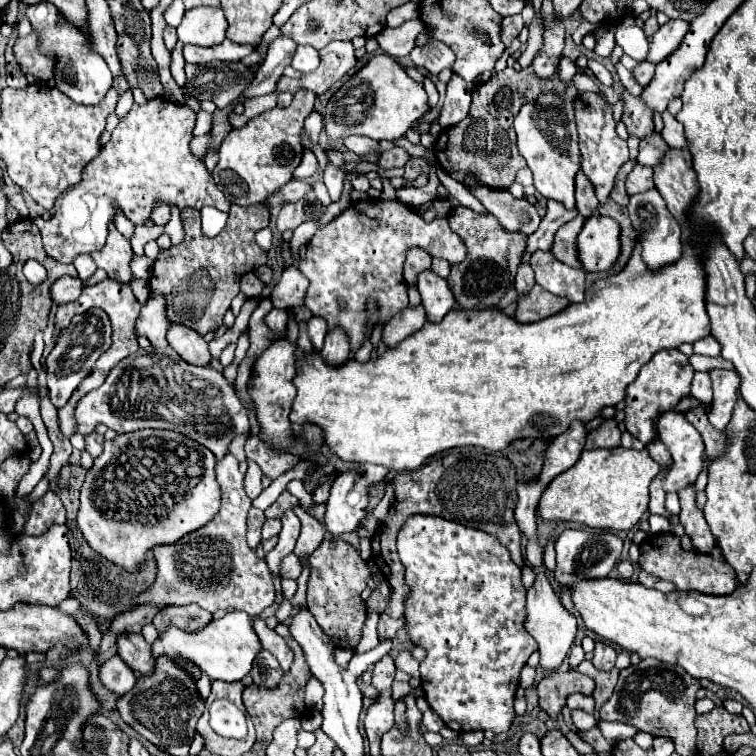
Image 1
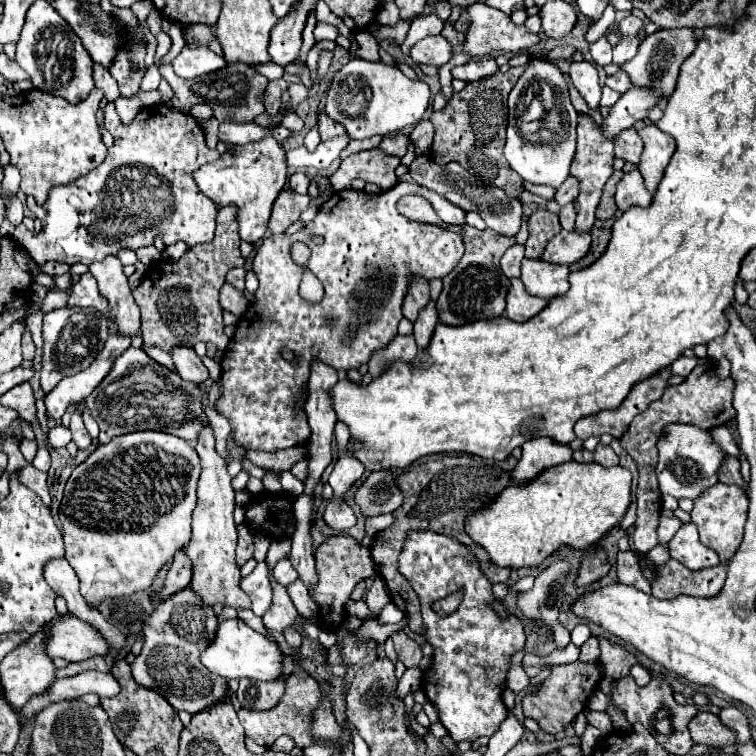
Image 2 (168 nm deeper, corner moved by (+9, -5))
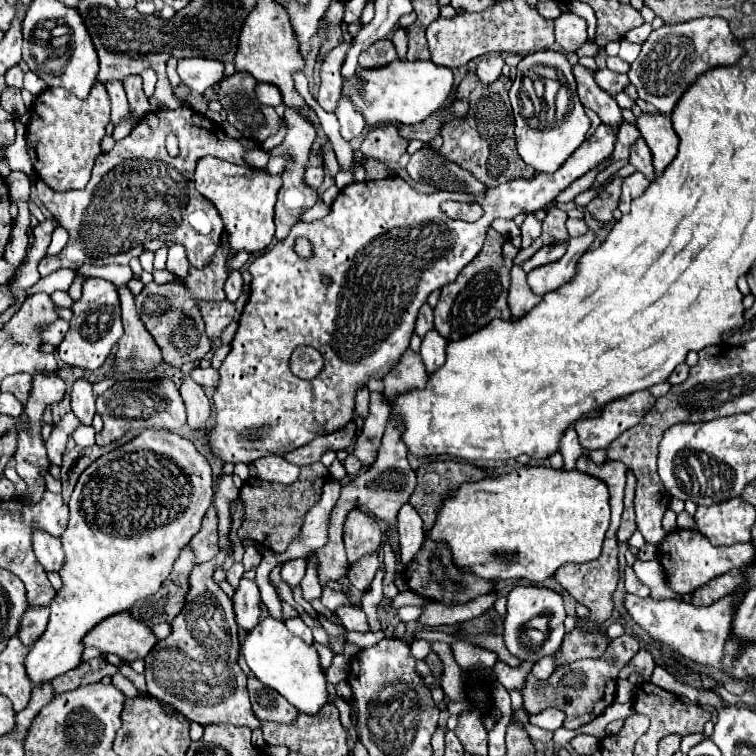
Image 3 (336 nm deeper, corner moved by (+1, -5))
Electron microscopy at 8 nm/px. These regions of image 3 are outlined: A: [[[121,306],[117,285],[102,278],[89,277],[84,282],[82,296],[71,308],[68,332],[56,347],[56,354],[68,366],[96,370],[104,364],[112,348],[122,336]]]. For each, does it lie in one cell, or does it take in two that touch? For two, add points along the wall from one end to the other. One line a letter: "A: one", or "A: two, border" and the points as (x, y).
A: one

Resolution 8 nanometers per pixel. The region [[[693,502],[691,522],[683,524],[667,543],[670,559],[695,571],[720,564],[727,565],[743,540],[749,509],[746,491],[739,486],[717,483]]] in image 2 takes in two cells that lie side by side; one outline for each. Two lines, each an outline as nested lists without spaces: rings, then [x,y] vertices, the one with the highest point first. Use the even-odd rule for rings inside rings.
[[[717,483],[693,502],[694,508],[690,512],[691,521],[697,527],[700,542],[715,550],[721,564],[727,565],[743,540],[749,509],[749,498],[746,491],[739,486]]]
[[[687,522],[675,533],[674,537],[667,543],[670,559],[690,570],[702,570],[719,566],[721,560],[715,550],[702,545],[695,524]]]

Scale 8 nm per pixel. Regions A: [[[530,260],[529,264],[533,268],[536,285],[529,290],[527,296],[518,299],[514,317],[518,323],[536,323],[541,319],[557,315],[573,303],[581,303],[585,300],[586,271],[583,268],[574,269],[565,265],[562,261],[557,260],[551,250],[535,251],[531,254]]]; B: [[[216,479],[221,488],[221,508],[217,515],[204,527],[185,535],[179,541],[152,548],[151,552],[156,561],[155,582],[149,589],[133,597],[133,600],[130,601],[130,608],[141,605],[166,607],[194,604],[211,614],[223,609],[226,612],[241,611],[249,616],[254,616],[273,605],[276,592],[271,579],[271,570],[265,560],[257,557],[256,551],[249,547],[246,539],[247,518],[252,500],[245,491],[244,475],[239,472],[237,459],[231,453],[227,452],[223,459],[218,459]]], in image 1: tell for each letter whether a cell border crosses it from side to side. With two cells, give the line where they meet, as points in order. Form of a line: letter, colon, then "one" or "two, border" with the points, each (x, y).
A: two, border (536, 284), (553, 294), (566, 298), (572, 303)
B: one

